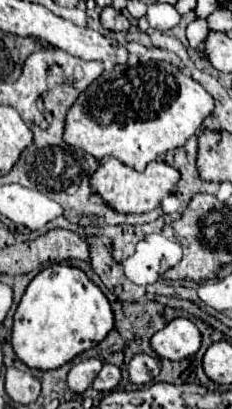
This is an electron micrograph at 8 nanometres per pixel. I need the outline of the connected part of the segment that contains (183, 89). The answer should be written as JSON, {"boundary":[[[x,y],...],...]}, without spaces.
{"boundary":[[[159,61],[159,63],[143,63],[137,67],[131,65],[115,65],[107,69],[97,81],[93,81],[77,99],[77,103],[67,113],[65,125],[65,143],[71,147],[79,147],[85,153],[91,153],[99,161],[107,157],[115,157],[121,163],[143,171],[145,165],[159,159],[171,149],[183,147],[191,135],[195,135],[203,121],[213,113],[215,101],[213,97],[189,75],[185,75],[179,67]]]}

